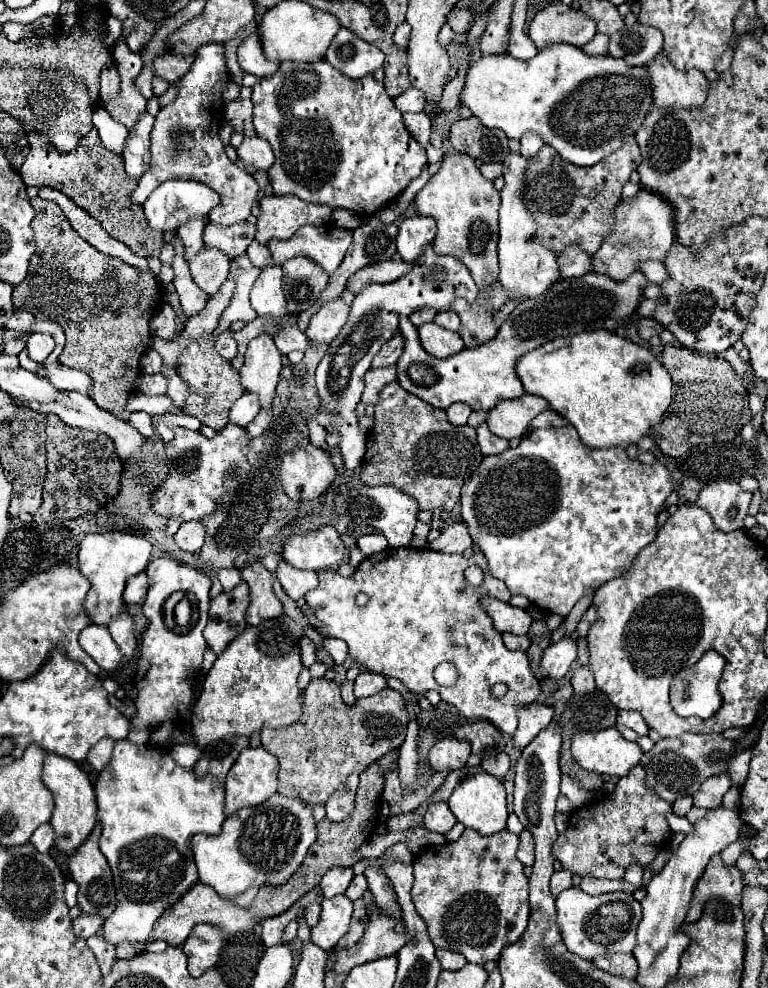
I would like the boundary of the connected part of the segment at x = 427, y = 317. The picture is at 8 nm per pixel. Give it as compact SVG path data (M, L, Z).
M421 308L421 310L417 310L417 312L413 312L411 316L409 316L409 320L413 322L413 326L421 326L421 324L425 324L425 322L433 322L433 318L435 318L435 314L437 314L437 310L433 310L433 308Z

